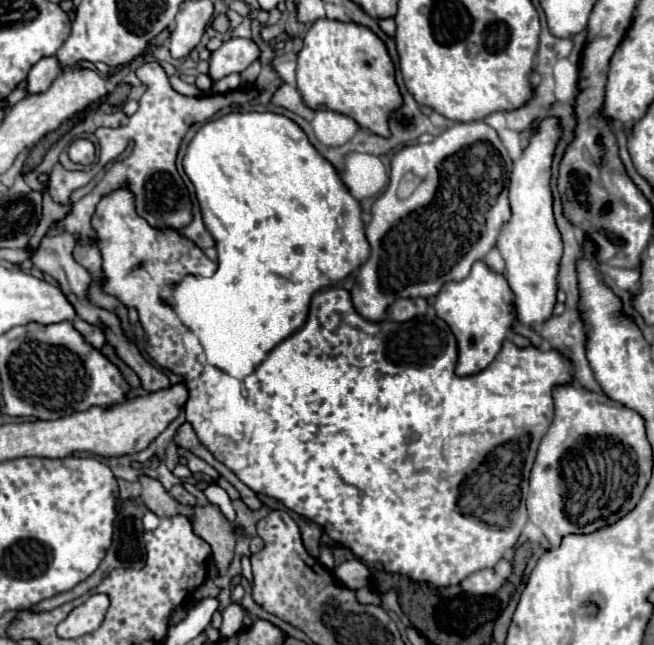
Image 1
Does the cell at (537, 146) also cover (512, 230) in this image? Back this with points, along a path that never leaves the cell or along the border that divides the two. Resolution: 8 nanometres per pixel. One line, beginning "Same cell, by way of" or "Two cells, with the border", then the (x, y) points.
Same cell, by way of (524, 188)

